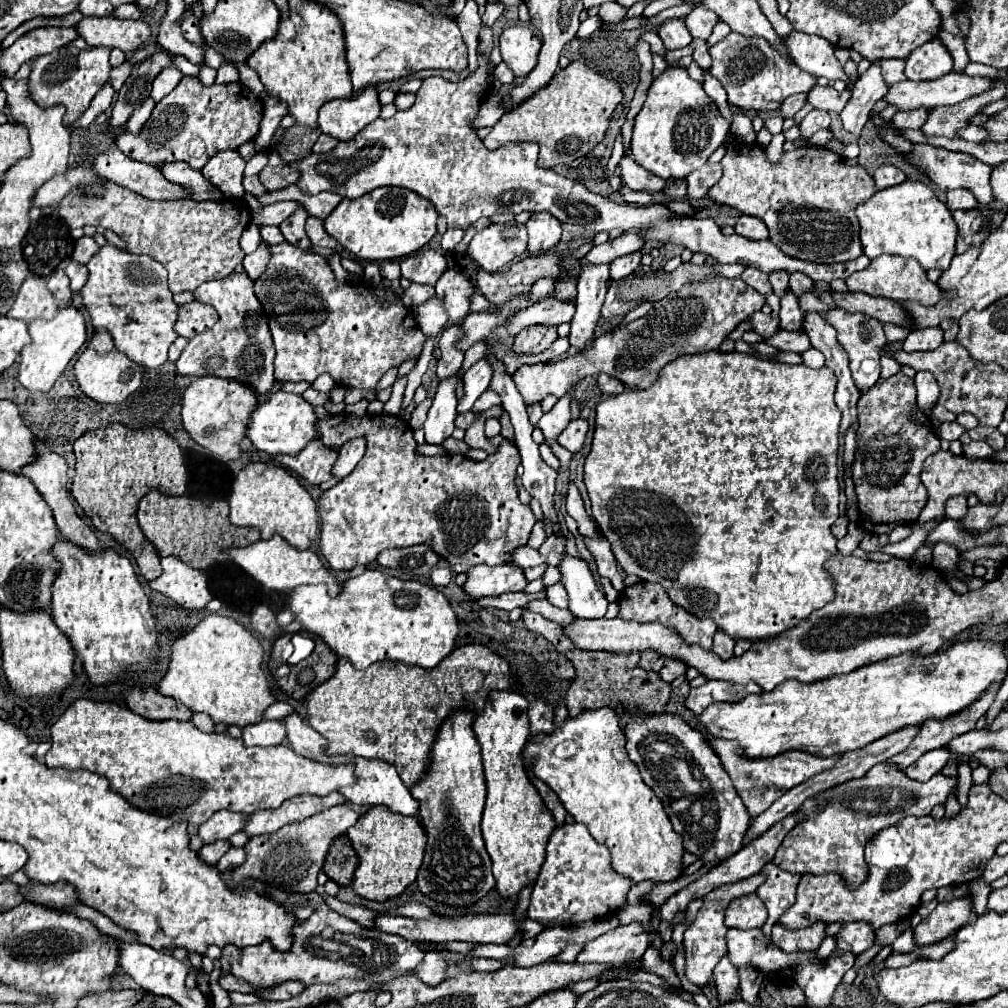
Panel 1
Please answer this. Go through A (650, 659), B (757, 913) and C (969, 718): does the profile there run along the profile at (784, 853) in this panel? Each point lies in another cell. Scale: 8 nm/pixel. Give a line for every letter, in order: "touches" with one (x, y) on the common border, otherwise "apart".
A: apart
B: apart
C: touches (895, 766)

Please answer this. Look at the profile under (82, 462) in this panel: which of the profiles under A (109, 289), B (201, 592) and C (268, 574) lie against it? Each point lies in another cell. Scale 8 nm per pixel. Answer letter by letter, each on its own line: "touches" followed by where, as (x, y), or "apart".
A: apart
B: touches (160, 572)
C: apart

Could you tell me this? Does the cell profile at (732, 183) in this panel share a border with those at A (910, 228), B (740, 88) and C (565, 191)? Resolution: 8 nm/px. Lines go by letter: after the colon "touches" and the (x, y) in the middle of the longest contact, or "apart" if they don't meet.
A: touches (858, 220)
B: apart
C: touches (808, 260)

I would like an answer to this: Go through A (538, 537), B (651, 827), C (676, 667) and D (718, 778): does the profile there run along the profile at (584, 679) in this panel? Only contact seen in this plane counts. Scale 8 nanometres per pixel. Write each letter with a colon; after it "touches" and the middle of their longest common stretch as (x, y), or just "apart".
A: apart
B: touches (598, 708)
C: touches (663, 679)
D: touches (642, 713)

